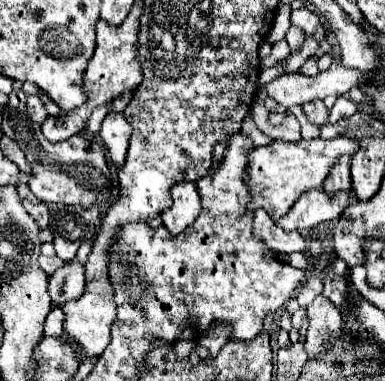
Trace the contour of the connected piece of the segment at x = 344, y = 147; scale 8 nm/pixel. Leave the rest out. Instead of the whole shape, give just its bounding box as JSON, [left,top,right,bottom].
[249,135,359,219]

